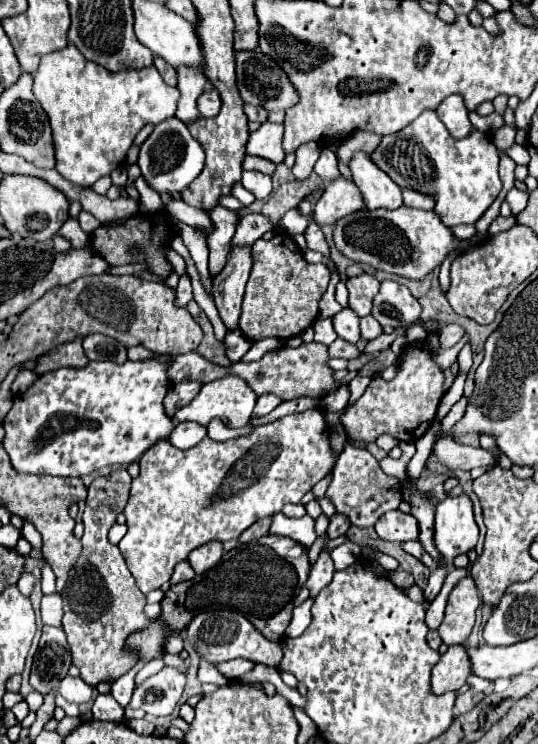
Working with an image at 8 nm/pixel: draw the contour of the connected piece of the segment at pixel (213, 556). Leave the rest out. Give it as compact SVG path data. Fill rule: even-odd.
M211 542L211 544L199 546L195 552L191 552L189 564L197 574L203 574L203 572L211 570L221 560L221 556L223 556L223 544Z

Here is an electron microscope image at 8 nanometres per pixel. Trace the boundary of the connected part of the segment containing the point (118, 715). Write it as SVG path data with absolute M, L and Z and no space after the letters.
M99 694L93 704L93 718L95 720L123 720L125 710L111 694Z

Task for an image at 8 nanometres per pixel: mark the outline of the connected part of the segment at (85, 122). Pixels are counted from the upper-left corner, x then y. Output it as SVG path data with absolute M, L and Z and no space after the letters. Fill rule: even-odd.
M69 44L63 50L43 56L35 72L33 90L43 110L47 112L49 124L53 128L53 146L55 146L55 160L57 160L55 170L65 180L85 188L93 186L99 178L109 176L117 166L121 166L127 158L127 150L131 148L137 132L145 124L159 124L167 116L173 116L179 100L179 90L167 86L155 66L109 72L107 68L81 56L75 44Z

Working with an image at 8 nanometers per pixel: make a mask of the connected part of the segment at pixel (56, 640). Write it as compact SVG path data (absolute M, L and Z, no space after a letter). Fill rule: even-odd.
M43 626L39 648L33 660L31 686L41 694L49 694L59 688L61 680L71 668L71 652L63 628Z

